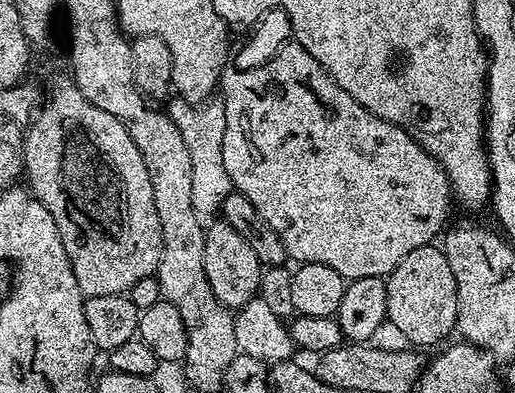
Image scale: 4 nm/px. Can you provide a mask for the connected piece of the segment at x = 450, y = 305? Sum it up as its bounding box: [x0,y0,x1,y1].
[386,244,458,347]

